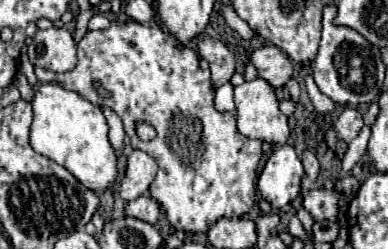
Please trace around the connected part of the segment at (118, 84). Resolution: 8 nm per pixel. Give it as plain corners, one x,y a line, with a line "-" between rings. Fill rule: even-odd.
114,19
104,31
88,31
78,43
78,65
66,73
52,73
36,67
36,77
42,83
60,83
64,89
80,93
94,105
110,107
124,123
126,135
132,139
132,149
140,149
152,155
160,167
160,175
152,181
150,195
166,211
166,217
174,229
190,233
206,233
220,217
242,217
250,213
256,197
256,169
262,159
262,141
248,139
236,129
234,113
220,113
214,109
214,85
208,69
198,67
198,55
192,47
176,43
170,33
156,25
142,25
132,19
-
92,81
100,81
110,93
110,99
100,97
-
136,121
148,121
156,129
156,139
140,141
134,125

